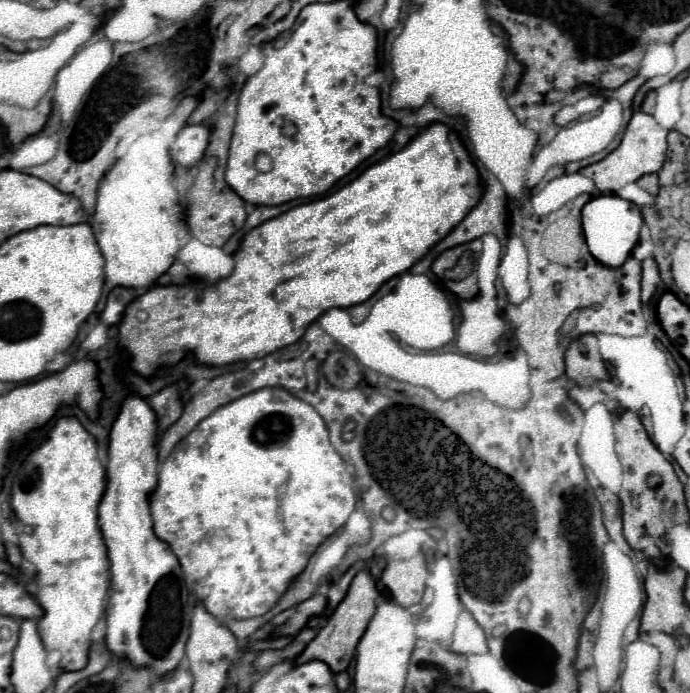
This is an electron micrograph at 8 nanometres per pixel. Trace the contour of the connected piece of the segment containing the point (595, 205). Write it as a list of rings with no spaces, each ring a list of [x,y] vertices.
[[[615,194],[595,196],[583,206],[583,232],[589,252],[593,254],[595,260],[599,260],[605,266],[621,266],[625,258],[629,258],[633,246],[639,240],[641,224],[643,224],[641,210]]]

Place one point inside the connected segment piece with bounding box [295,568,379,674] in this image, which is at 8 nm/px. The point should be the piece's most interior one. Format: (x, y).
(336, 641)

